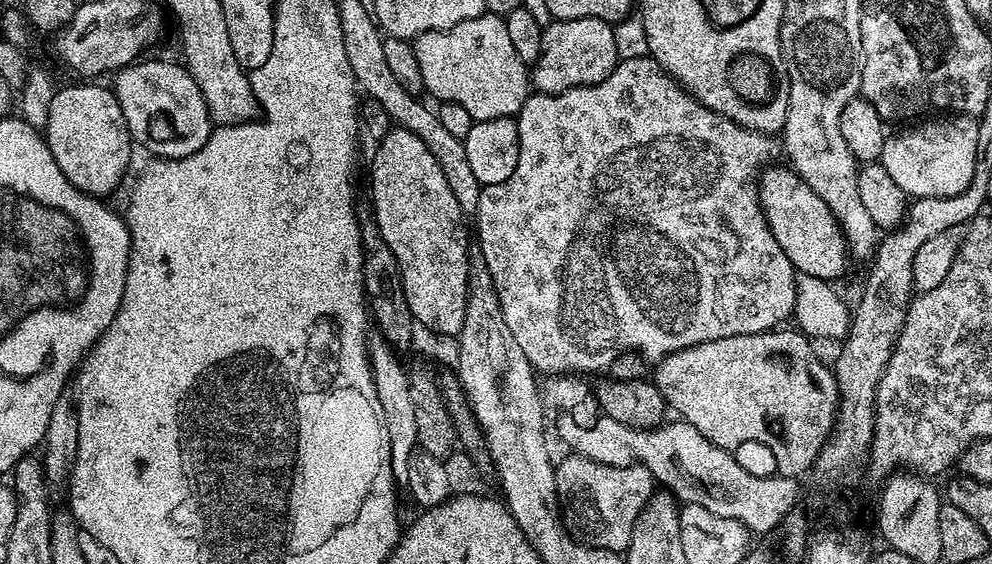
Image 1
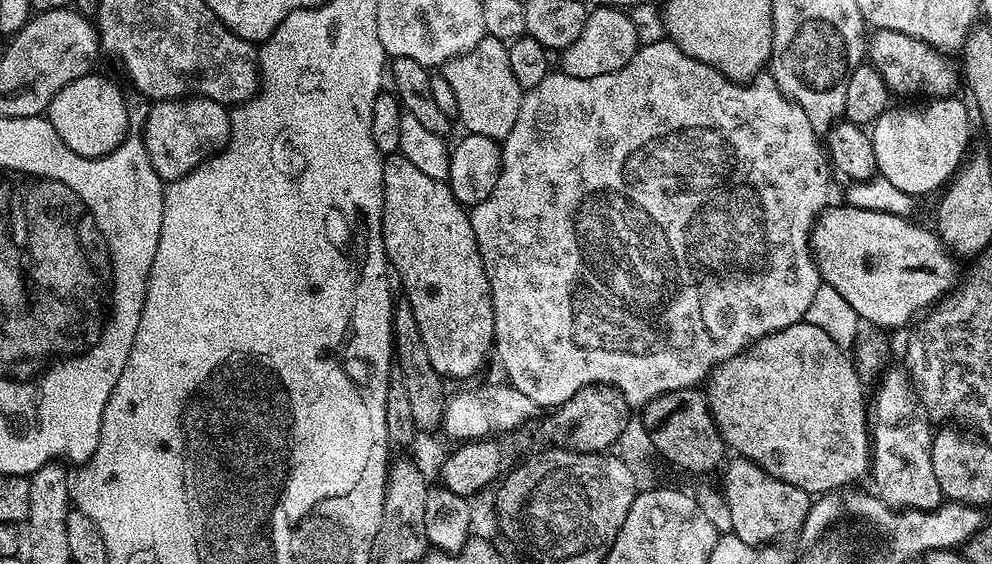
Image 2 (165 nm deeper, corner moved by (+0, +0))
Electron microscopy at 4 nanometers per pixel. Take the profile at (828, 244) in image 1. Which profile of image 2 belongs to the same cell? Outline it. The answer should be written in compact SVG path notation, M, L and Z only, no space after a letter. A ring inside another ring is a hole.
M841 202L837 208L825 208L812 228L812 254L816 257L821 281L834 286L834 290L838 290L838 294L842 294L842 298L854 306L865 325L872 324L868 326L880 330L907 329L917 319L916 312L927 313L937 301L957 287L957 257L949 252L931 227L923 228L910 221L908 216L855 208L853 204Z

